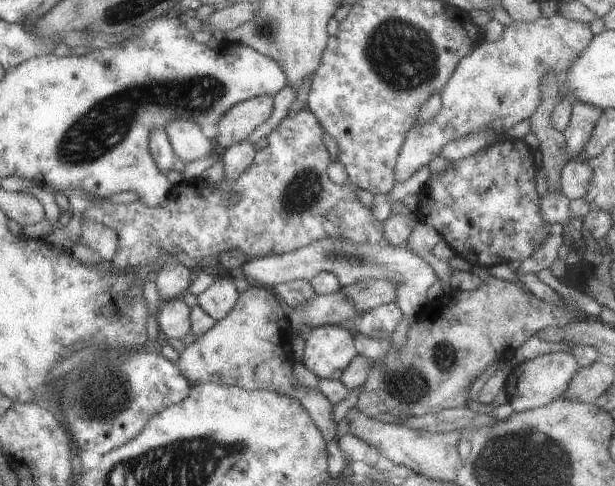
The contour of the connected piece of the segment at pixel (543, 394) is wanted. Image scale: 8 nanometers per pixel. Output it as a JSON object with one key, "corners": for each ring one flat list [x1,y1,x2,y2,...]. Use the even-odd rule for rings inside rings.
{"corners":[[561,351,561,353,547,353,547,355,539,355,533,357,529,361,523,361,517,367,511,367,507,379,509,383,505,383,505,395,507,395,507,403,513,407,515,413,519,411,529,411,529,409,537,409,537,407,545,407,551,401,563,397,563,391,567,389,569,381,573,379,573,375,579,371,575,359,571,357,571,353]]}

